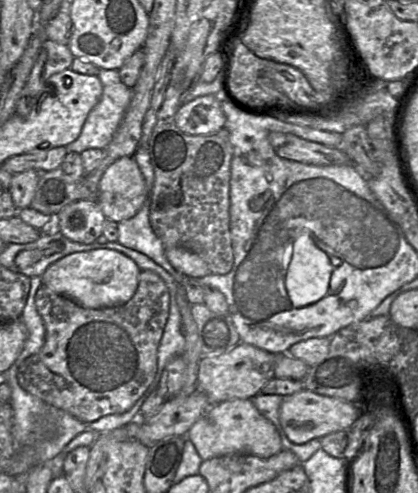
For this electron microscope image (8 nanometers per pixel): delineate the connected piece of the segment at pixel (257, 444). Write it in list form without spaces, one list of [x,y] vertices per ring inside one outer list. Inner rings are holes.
[[[232,399],[212,405],[193,424],[186,437],[193,443],[202,460],[236,453],[269,458],[283,449],[279,432],[256,409],[253,399]]]

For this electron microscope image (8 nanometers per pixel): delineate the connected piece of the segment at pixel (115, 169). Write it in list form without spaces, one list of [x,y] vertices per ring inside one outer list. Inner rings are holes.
[[[133,156],[117,159],[103,173],[97,202],[107,219],[119,223],[135,216],[147,197],[143,174]]]

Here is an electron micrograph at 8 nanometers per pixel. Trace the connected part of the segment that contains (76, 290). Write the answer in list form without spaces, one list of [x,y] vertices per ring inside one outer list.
[[[111,249],[75,252],[51,264],[42,283],[56,294],[90,309],[110,308],[127,303],[135,294],[141,269],[123,253]]]

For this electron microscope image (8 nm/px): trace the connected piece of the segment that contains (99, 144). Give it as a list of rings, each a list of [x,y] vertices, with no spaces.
[[[100,69],[103,87],[100,101],[89,113],[79,137],[66,146],[67,152],[87,149],[104,150],[111,142],[132,99],[132,89],[120,79],[115,69]]]

